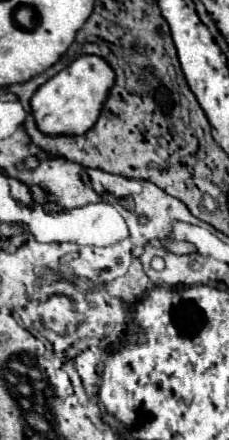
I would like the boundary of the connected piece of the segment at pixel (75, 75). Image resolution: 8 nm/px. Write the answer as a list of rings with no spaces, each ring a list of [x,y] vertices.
[[[83,55],[75,59],[69,67],[65,67],[55,77],[51,77],[45,85],[41,85],[37,93],[33,93],[31,109],[35,115],[37,129],[41,129],[41,133],[45,135],[87,133],[95,125],[113,81],[115,81],[115,73],[101,57]]]

